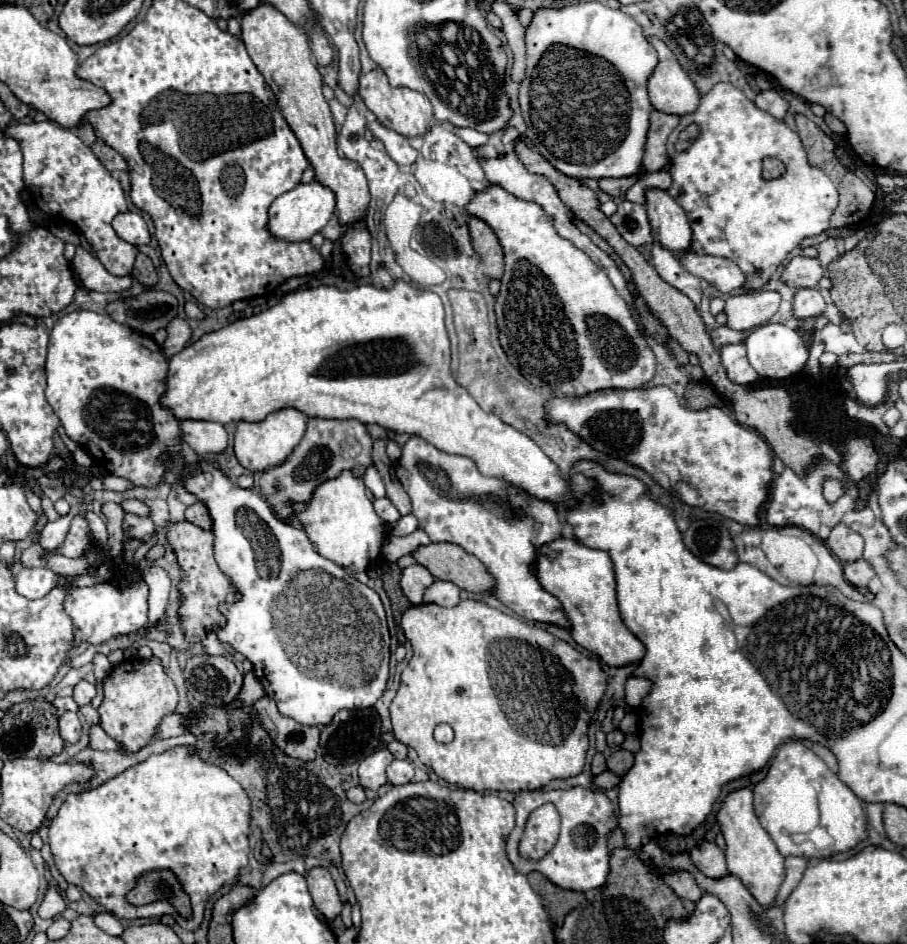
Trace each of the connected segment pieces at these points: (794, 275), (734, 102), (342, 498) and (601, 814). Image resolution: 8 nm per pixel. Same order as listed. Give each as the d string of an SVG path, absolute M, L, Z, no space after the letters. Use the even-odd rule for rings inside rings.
M793 257L781 273L781 281L789 287L817 287L817 281L823 277L825 269L817 259Z
M731 83L715 85L707 95L701 97L697 111L681 117L681 123L675 127L675 131L667 139L667 155L671 159L669 173L673 179L667 193L683 207L683 211L689 217L689 223L693 229L691 249L695 253L725 257L737 263L737 267L747 277L747 283L745 283L747 289L765 285L769 277L777 271L781 261L805 237L813 237L827 231L829 219L839 203L837 187L833 185L833 181L821 169L811 167L807 163L807 155L797 131L789 129L783 121L777 121L775 117L771 117L767 111L761 111L759 107L755 107L745 97L745 93ZM689 123L697 123L701 133L687 151L677 153L673 145L679 133ZM765 157L777 157L787 165L787 173L775 179L775 185L761 177L761 163Z
M345 469L337 477L317 485L309 501L293 503L293 511L317 553L343 569L363 573L365 569L375 567L377 559L383 557L381 547L389 537L389 525L375 513L363 479L353 475L353 471Z
M573 787L567 791L521 791L519 797L513 801L515 811L517 811L517 825L509 835L507 841L507 853L515 869L519 869L523 875L529 871L541 871L551 883L563 887L563 889L573 889L573 891L589 891L605 885L607 873L609 873L609 849L607 849L607 833L617 827L617 819L613 815L613 803L603 795L595 793L583 787ZM553 803L561 815L561 833L553 849L539 861L525 859L517 853L519 841L523 837L529 811L535 811L537 807Z

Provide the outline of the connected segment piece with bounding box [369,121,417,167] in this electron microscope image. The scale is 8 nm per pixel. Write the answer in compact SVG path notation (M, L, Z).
M375 121L375 123L369 123L369 131L371 131L377 139L383 141L389 157L391 157L395 163L405 165L405 167L409 167L411 163L415 163L417 151L409 145L409 141L407 141L403 135L399 135L399 133L395 133L395 131L391 131L391 129L383 127L383 125L379 125L377 121Z

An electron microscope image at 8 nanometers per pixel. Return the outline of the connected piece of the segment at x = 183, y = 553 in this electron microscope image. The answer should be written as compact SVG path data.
M185 521L185 523L167 525L167 535L169 535L169 545L175 549L177 561L181 569L185 571L185 579L181 583L183 605L179 609L181 627L185 631L187 641L199 641L207 629L225 625L223 615L217 611L217 605L221 601L233 601L237 593L213 559L213 533L211 531L203 531L197 525L191 525Z

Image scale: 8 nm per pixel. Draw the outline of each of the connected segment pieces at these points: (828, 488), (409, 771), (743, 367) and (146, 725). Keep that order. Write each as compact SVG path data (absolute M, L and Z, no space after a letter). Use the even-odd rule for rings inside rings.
M825 481L823 495L827 497L827 501L837 501L837 499L843 495L843 487L841 487L841 483L837 483L837 481Z
M395 759L387 767L387 779L391 785L405 785L413 779L413 765L407 759Z
M743 343L721 347L721 363L733 383L751 385L759 377L747 359L747 351L745 351Z
M157 657L151 661L137 661L139 667L133 667L131 661L123 661L121 665L113 667L103 683L103 703L99 705L101 715L101 727L109 737L113 737L117 743L123 745L123 751L135 753L143 745L147 745L153 739L157 723L175 711L177 707L177 689L175 683L167 677Z

